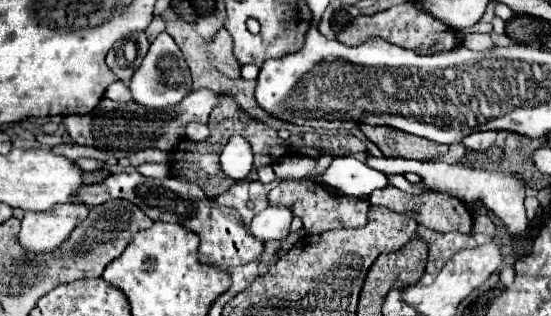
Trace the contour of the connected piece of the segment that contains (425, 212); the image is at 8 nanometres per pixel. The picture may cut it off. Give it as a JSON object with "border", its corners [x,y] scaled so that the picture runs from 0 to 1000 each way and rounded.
{"border":[[[710,589],[710,595],[695,595],[695,601],[681,601],[670,620],[670,639],[681,652],[702,652],[713,671],[728,671],[728,677],[742,677],[746,690],[757,696],[757,709],[768,709],[779,728],[811,741],[811,734],[837,734],[837,741],[855,741],[855,677],[844,658],[844,646],[837,633],[826,633],[822,620],[811,620],[804,608],[775,608],[775,614],[760,614],[760,620],[742,620],[731,614],[724,595]]]}

